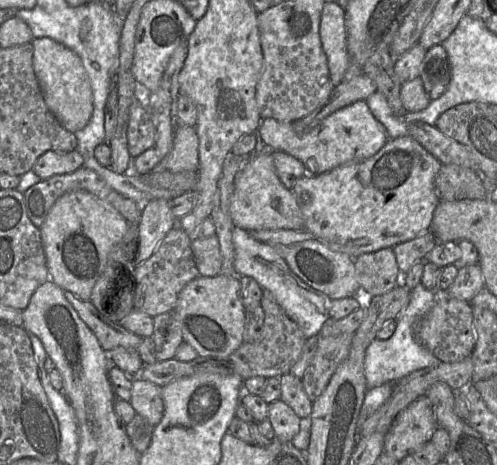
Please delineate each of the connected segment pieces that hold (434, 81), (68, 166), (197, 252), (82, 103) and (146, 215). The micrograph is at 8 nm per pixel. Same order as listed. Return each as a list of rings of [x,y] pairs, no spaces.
[[[441,44],[434,45],[427,50],[419,77],[431,100],[438,99],[446,91],[451,71],[447,52]]]
[[[76,150],[47,151],[32,167],[32,171],[45,180],[55,175],[68,174],[83,166],[83,158]]]
[[[216,235],[207,238],[193,238],[191,246],[201,276],[216,276],[221,273],[223,260]]]
[[[34,38],[33,69],[48,109],[68,131],[76,133],[89,122],[93,111],[91,84],[79,56],[63,44],[48,38]]]
[[[155,199],[144,203],[134,246],[134,266],[150,258],[166,234],[176,225],[177,219],[167,200]]]

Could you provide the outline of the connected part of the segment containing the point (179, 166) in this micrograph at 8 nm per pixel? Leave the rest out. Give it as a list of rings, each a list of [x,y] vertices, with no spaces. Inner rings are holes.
[[[178,125],[173,147],[166,158],[166,169],[171,172],[196,172],[199,169],[199,141],[194,127]]]

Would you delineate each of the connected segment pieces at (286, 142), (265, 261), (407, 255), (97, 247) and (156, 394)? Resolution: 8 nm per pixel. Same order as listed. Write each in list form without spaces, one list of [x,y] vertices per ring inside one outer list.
[[[366,100],[337,110],[308,132],[297,132],[292,123],[265,118],[260,123],[259,135],[267,150],[293,156],[304,164],[310,175],[319,175],[344,164],[371,158],[390,139],[383,124],[373,116]]]
[[[235,226],[232,239],[235,249],[234,273],[239,277],[252,277],[263,290],[271,292],[276,302],[298,325],[306,339],[317,335],[324,322],[330,317],[329,311],[333,300],[303,282],[291,271],[284,258],[272,246],[257,240],[249,231]]]
[[[428,230],[415,239],[395,245],[392,249],[402,274],[405,274],[417,261],[424,261],[438,242],[433,231]]]
[[[76,190],[56,200],[39,230],[50,280],[64,291],[90,301],[110,252],[128,231],[128,222],[108,202],[85,190]]]
[[[141,378],[132,379],[132,395],[129,403],[137,414],[153,427],[157,426],[164,413],[162,387]]]

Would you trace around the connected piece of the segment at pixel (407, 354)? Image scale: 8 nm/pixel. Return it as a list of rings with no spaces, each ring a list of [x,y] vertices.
[[[421,282],[410,292],[410,300],[396,318],[397,326],[393,335],[380,340],[375,338],[368,346],[364,356],[364,374],[367,390],[384,383],[395,383],[416,370],[438,366],[442,361],[418,343],[414,336],[416,322],[429,312],[434,304],[435,290],[425,288]]]

